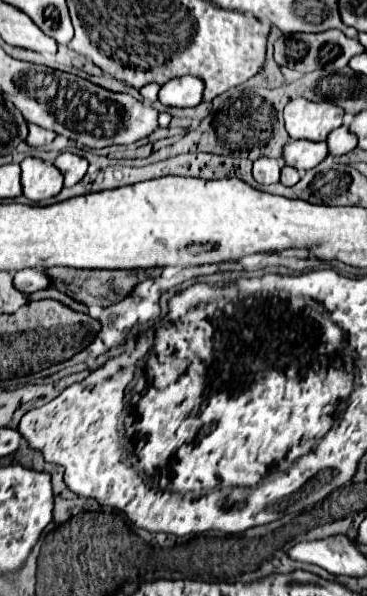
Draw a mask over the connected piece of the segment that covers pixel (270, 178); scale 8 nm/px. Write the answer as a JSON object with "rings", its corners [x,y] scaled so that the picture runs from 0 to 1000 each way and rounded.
{"rings":[[[703,267],[692,270],[692,300],[708,307],[708,310],[736,310],[736,307],[757,307],[757,297],[763,297],[763,277],[752,267]]]}

